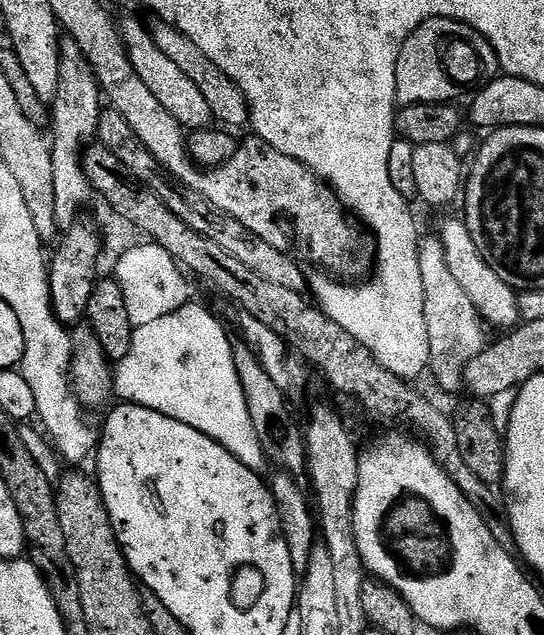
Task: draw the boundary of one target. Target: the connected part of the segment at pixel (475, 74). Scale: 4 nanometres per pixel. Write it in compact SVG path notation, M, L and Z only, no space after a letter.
M428 18L403 44L397 61L397 101L406 106L418 106L424 102L456 103L464 90L480 91L487 82L498 77L499 67L493 46L479 32L475 32L465 22L450 18Z

